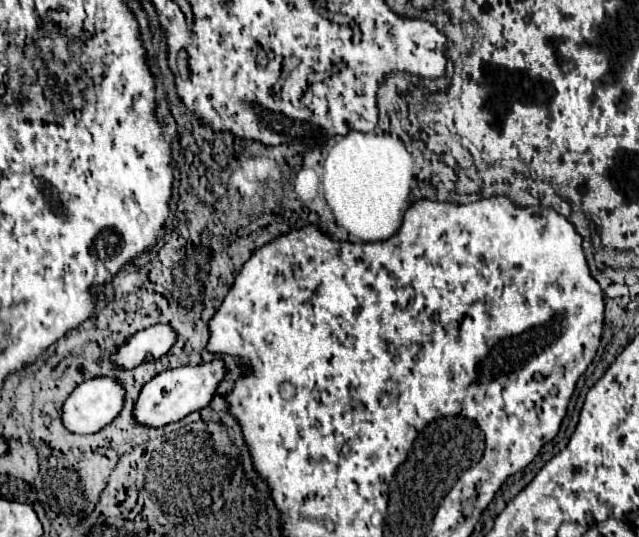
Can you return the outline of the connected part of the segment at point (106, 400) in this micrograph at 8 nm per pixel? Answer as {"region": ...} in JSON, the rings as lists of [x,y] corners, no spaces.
{"region":[[[91,378],[79,384],[63,404],[61,422],[73,434],[95,434],[103,426],[107,426],[123,406],[123,388],[115,378]]]}

